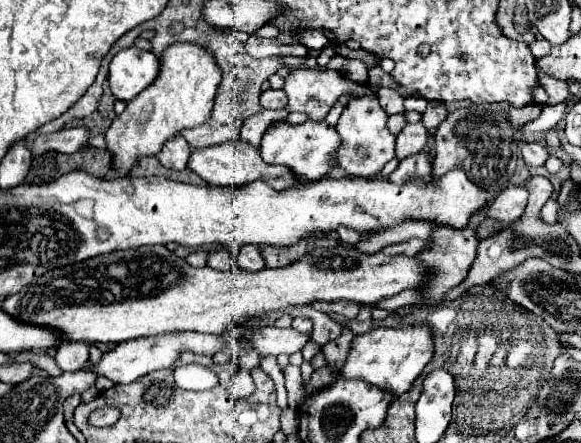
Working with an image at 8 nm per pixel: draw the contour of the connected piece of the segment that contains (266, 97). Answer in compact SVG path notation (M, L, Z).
M266 90L260 94L260 104L262 108L270 108L270 110L278 110L286 106L286 94L282 90Z

